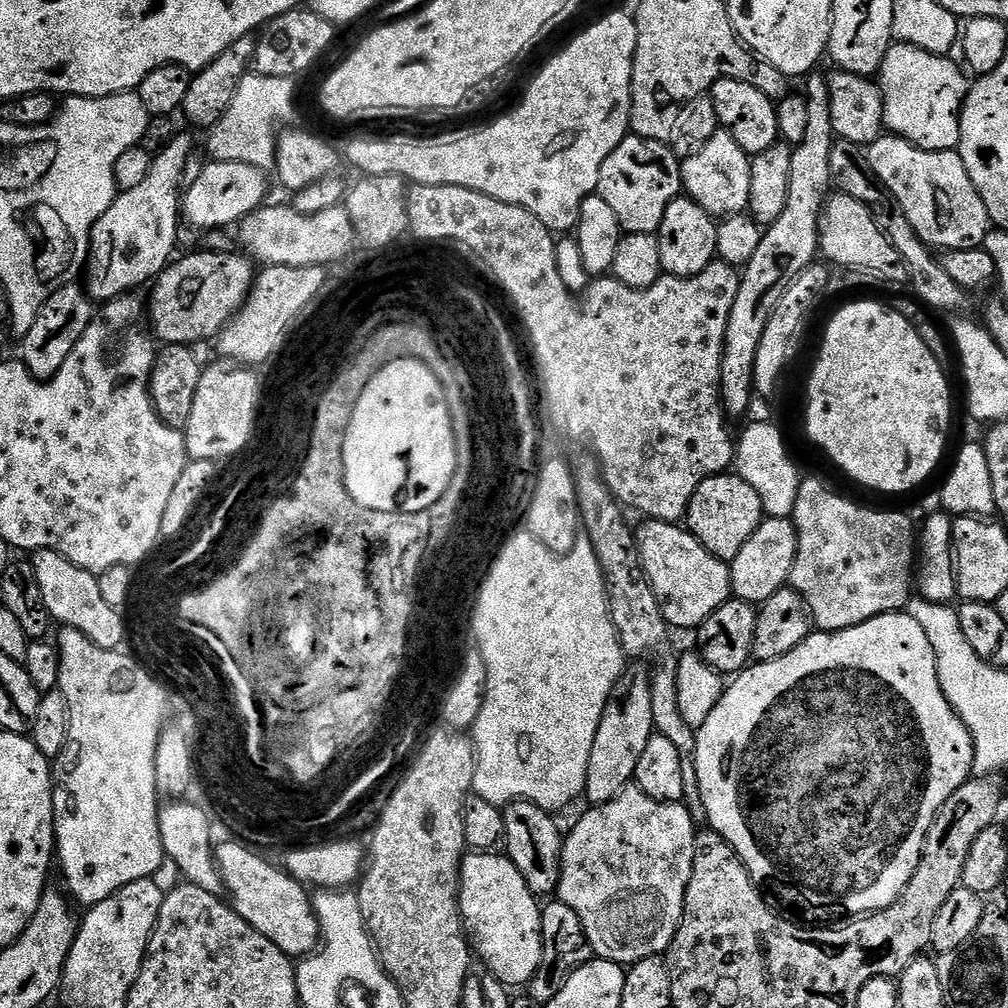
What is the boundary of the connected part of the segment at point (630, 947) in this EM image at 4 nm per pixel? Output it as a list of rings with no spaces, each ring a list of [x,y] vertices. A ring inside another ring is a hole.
[[[635,786],[624,788],[614,799],[605,804],[589,807],[587,810],[589,812],[569,832],[567,829],[566,835],[562,840],[558,898],[566,906],[570,906],[570,910],[574,910],[574,914],[578,914],[578,922],[582,922],[582,930],[586,930],[586,938],[590,942],[593,953],[599,959],[609,960],[621,966],[631,966],[637,964],[642,958],[650,958],[651,956],[667,953],[684,913],[686,886],[690,882],[690,874],[694,866],[694,842],[696,841],[698,828],[692,819],[692,815],[688,813],[688,809],[684,807],[683,803],[663,804],[654,798],[650,798],[641,788]]]

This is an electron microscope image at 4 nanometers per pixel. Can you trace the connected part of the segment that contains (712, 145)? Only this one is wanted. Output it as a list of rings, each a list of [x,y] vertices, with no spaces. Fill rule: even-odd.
[[[718,131],[694,155],[683,157],[680,178],[688,199],[698,202],[714,218],[739,216],[747,209],[750,198],[750,157],[734,142],[729,132]]]

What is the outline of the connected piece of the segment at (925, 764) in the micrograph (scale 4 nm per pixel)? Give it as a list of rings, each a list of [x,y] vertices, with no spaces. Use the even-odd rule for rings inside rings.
[[[907,611],[887,612],[881,616],[876,616],[872,620],[862,622],[853,628],[847,628],[841,632],[821,632],[813,631],[811,636],[807,636],[794,650],[790,650],[790,654],[786,654],[782,658],[774,658],[773,660],[765,660],[763,662],[753,663],[744,669],[735,677],[736,680],[725,687],[722,698],[718,702],[718,706],[714,706],[714,710],[710,710],[710,718],[706,718],[706,722],[696,733],[696,769],[698,770],[698,786],[702,790],[702,802],[706,806],[706,814],[708,815],[708,824],[711,831],[718,833],[722,838],[726,838],[726,842],[736,851],[738,858],[746,866],[746,870],[750,874],[750,878],[756,887],[764,893],[765,897],[781,913],[787,914],[789,917],[795,918],[800,922],[832,922],[835,916],[840,916],[843,912],[849,912],[849,917],[867,916],[870,912],[880,912],[886,906],[890,906],[902,894],[902,890],[906,890],[906,886],[910,882],[910,878],[914,878],[914,870],[918,870],[918,862],[922,858],[922,850],[926,842],[926,834],[930,830],[930,826],[934,822],[934,818],[938,814],[938,810],[942,810],[944,803],[950,798],[950,794],[954,794],[954,790],[958,790],[973,775],[974,769],[974,742],[970,730],[966,730],[966,726],[962,722],[962,718],[950,706],[950,702],[946,698],[946,694],[942,694],[942,686],[938,682],[938,670],[936,669],[936,659],[934,658],[934,646],[930,646],[930,638],[926,638],[926,630],[922,630],[922,626],[918,626],[918,622],[914,622],[914,618],[908,615]]]

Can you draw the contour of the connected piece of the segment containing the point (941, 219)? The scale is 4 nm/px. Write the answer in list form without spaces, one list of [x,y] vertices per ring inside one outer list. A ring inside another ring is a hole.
[[[881,134],[866,155],[868,163],[875,166],[876,177],[902,206],[923,244],[944,252],[983,245],[990,231],[986,202],[982,202],[974,182],[970,182],[959,151],[931,152],[916,148],[900,136]]]

